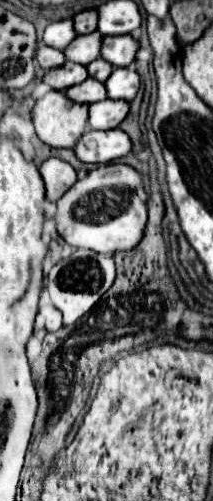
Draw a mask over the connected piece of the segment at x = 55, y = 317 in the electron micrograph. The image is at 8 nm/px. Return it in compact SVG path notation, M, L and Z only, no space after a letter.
M41 303L39 315L45 319L45 329L55 331L61 327L61 313L51 303Z

